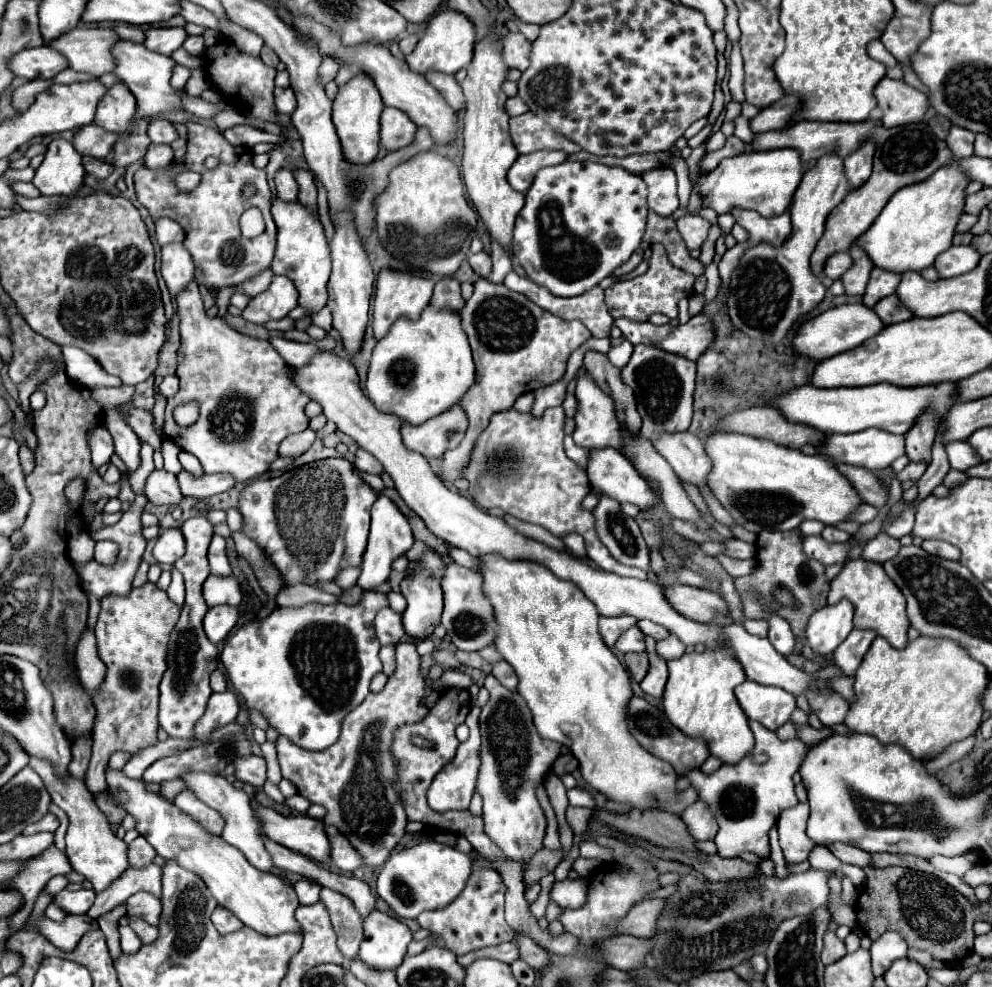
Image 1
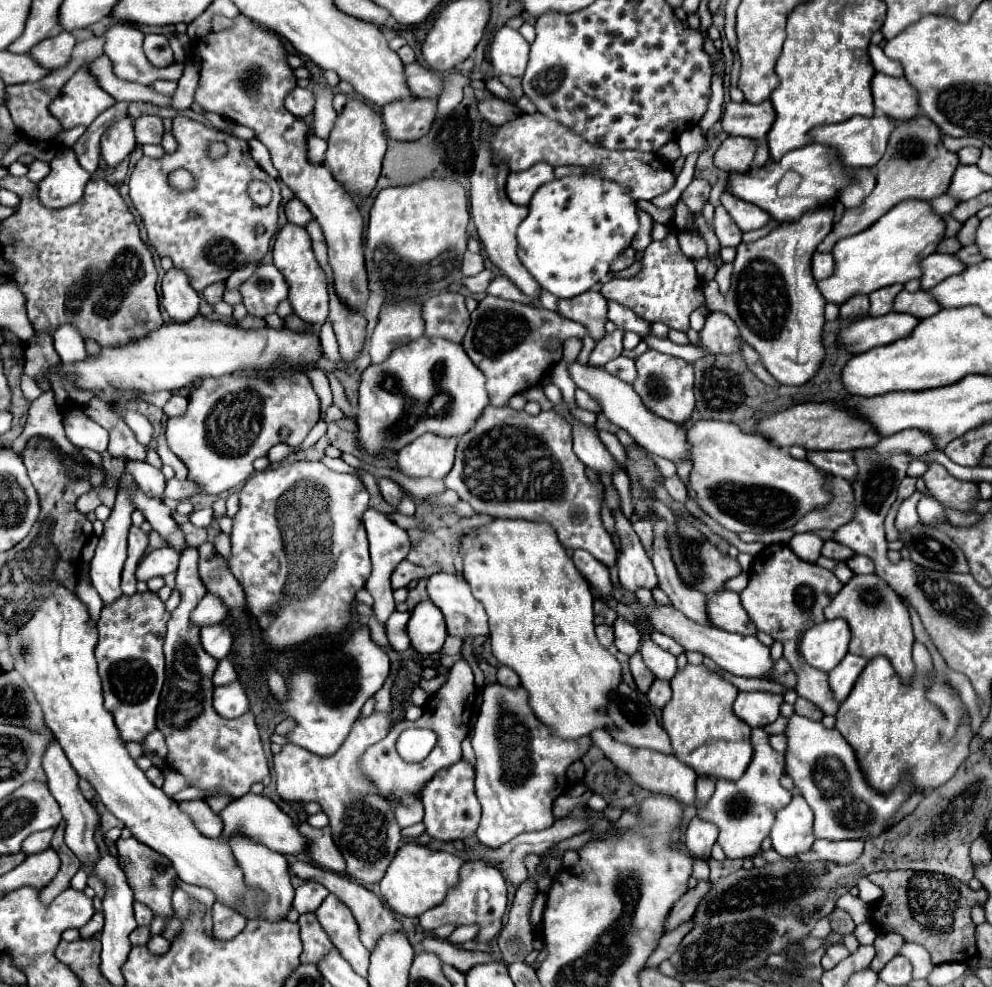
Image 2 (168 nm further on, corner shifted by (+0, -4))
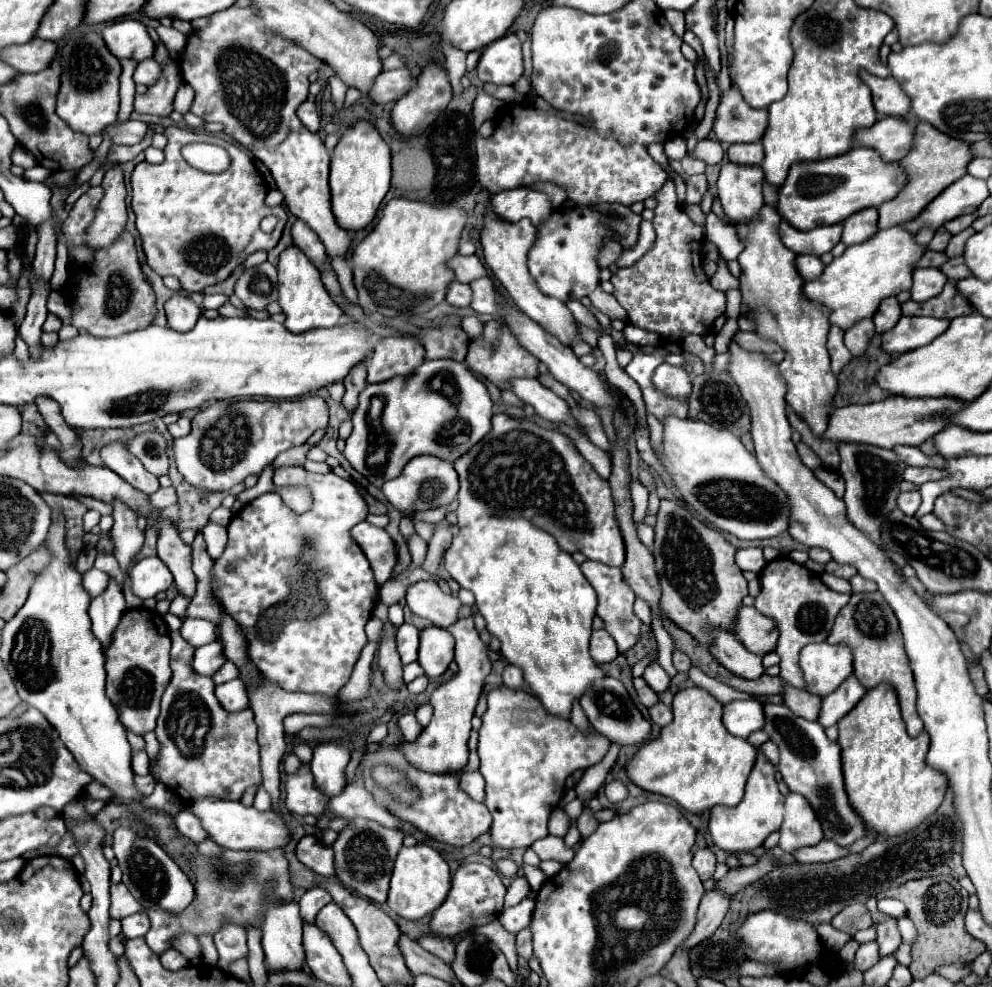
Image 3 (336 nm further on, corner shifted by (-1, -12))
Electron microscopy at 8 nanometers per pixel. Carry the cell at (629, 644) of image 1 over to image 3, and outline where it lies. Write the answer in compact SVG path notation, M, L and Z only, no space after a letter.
M586 560L580 568L582 568L586 580L592 584L592 588L594 588L596 594L598 594L596 614L604 620L604 630L616 640L620 654L628 652L630 648L636 646L636 642L638 642L638 638L640 638L640 626L642 626L640 618L634 614L636 594L634 594L632 588L624 582L624 576L622 576L622 570L620 570L620 568L612 568L612 566L594 562L594 560Z

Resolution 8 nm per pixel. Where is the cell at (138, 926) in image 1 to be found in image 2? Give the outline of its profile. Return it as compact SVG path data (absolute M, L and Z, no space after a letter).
M151 936L149 942L147 942L147 948L153 952L153 954L165 954L169 950L171 942L165 940L163 936Z

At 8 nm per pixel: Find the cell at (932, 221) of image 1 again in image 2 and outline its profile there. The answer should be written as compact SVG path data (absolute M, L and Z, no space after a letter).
M905 200L893 206L871 228L855 236L839 240L833 248L835 274L817 282L825 300L843 304L855 294L869 294L889 284L905 284L911 278L921 278L921 260L933 254L939 242L945 238L945 220L935 214L929 202Z

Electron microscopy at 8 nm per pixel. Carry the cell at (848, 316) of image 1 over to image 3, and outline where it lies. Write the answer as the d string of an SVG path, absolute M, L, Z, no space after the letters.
M902 316L898 320L898 324L892 330L888 330L888 334L882 336L882 346L888 352L904 354L904 352L930 344L934 338L938 338L948 328L948 324L950 324L950 320L946 320L946 318Z

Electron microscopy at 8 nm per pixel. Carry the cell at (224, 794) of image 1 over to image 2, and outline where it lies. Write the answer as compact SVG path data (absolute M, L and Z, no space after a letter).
M233 832L229 838L227 838L237 862L241 864L241 870L245 874L245 882L249 886L257 886L261 888L265 894L267 894L267 902L263 906L263 912L261 912L261 918L269 920L269 922L277 922L277 920L283 920L291 908L291 902L293 902L293 886L291 886L291 876L289 876L289 868L287 868L287 858L279 852L273 852L273 850L267 850L265 844L261 842L255 842L253 838L241 834L241 832Z

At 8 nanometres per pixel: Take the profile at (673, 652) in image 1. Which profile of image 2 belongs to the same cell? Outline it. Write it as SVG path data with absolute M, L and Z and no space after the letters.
M643 636L643 644L641 644L641 656L643 662L647 664L647 668L663 680L671 680L671 676L677 670L677 660L671 652L659 648L655 642L651 642L649 636Z

